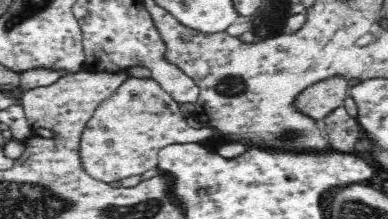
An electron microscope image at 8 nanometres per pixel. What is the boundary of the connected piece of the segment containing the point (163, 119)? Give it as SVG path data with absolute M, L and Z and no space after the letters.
M122 76L116 92L96 107L86 123L80 138L80 161L91 177L110 184L156 167L158 153L169 144L205 142L212 134L212 127L196 130L189 126L179 103L152 77Z

